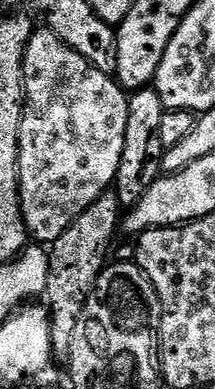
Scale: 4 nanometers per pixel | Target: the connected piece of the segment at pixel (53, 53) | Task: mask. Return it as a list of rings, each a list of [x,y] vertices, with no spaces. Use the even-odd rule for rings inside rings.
[[[47,29],[33,30],[28,42],[24,54],[24,94],[24,116],[20,126],[20,208],[29,236],[37,244],[50,245],[58,237],[62,237],[62,233],[70,229],[72,222],[82,213],[86,213],[86,209],[90,209],[90,205],[94,205],[94,201],[98,201],[98,197],[106,194],[115,184],[118,165],[122,161],[122,149],[126,145],[129,96],[113,76],[102,73],[102,69],[94,69],[94,65],[90,65],[90,61],[86,61],[82,53],[74,53],[70,45],[66,45],[53,31]]]

